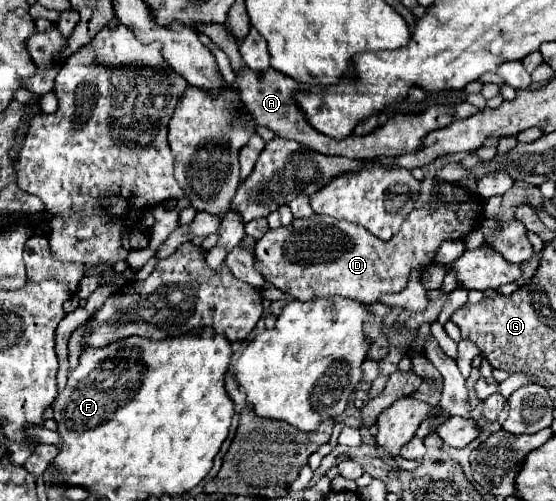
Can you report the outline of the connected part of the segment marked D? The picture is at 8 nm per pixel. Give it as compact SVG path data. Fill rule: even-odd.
M438 183L438 187L440 195L434 195L422 209L410 211L400 231L386 243L360 225L314 215L310 219L294 219L288 227L270 229L254 245L254 267L268 283L298 301L340 295L376 303L384 293L400 293L414 267L426 269L432 265L442 241L466 239L466 235L478 229L478 199L474 195L460 199L458 193L462 189L456 189L452 183ZM432 207L434 211L430 211Z

